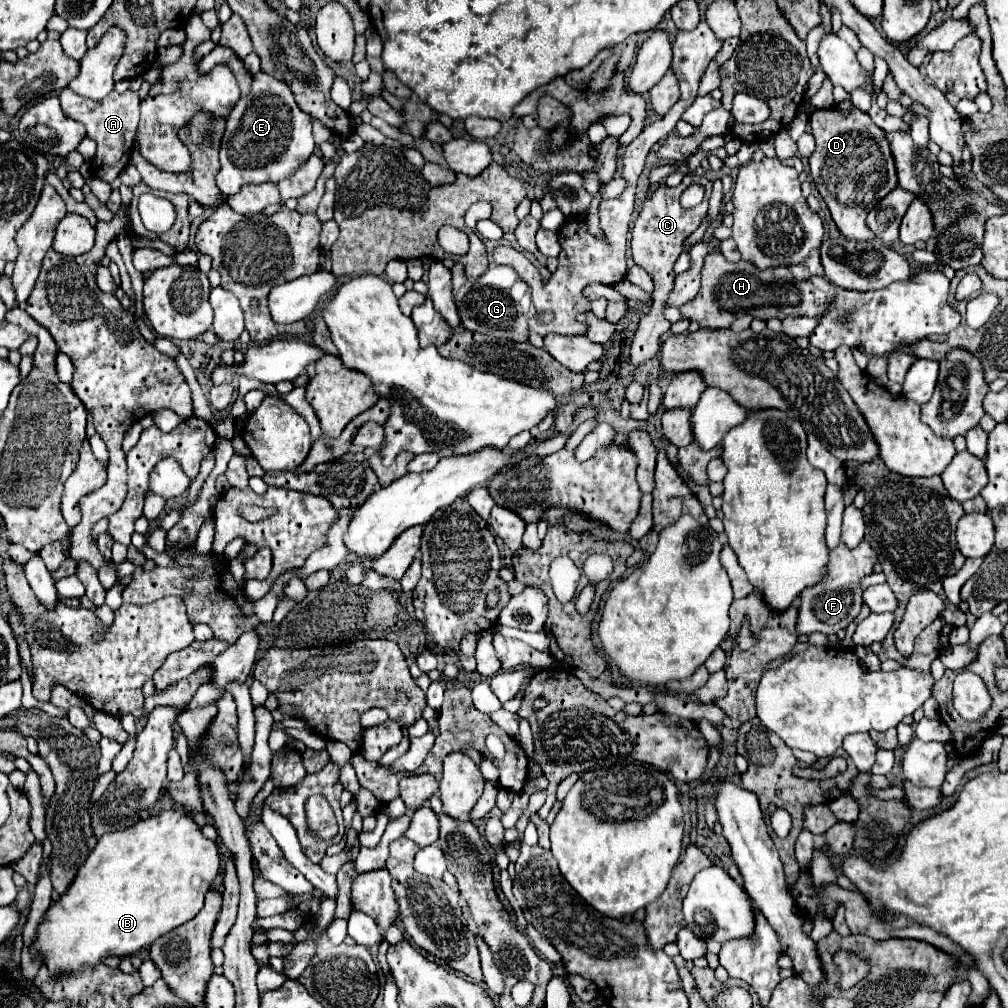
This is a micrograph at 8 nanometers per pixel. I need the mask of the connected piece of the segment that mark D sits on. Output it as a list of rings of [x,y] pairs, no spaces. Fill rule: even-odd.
[[[836,106],[816,110],[810,116],[810,128],[816,138],[816,150],[810,156],[810,174],[830,210],[834,224],[848,240],[874,238],[874,232],[866,226],[866,216],[876,202],[884,198],[884,194],[898,186],[886,132],[858,108],[852,108],[848,116],[842,116]]]

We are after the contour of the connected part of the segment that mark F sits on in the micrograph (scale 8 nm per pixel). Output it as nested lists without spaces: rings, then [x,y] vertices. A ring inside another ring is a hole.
[[[862,540],[856,548],[848,548],[844,542],[836,546],[836,550],[830,550],[830,566],[828,574],[824,576],[824,582],[804,590],[800,596],[800,608],[798,608],[798,634],[812,634],[812,632],[824,632],[824,634],[836,634],[840,628],[848,626],[862,608],[862,578],[874,572],[878,558],[872,546]]]

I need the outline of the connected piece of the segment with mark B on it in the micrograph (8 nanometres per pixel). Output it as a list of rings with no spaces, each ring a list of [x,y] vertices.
[[[162,810],[148,820],[136,822],[136,826],[104,834],[80,868],[68,892],[60,898],[60,902],[52,902],[46,910],[32,950],[44,956],[44,964],[52,976],[78,970],[84,964],[94,966],[108,954],[116,954],[118,958],[130,956],[146,944],[152,944],[168,930],[192,920],[204,906],[204,896],[212,888],[218,870],[220,856],[216,844],[208,840],[192,816],[182,810]]]

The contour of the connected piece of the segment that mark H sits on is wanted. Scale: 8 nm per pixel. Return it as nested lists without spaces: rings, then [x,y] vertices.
[[[714,252],[714,254],[708,254],[704,260],[700,292],[696,294],[696,298],[680,306],[680,314],[690,322],[698,322],[700,328],[728,328],[738,316],[744,316],[744,314],[750,314],[764,322],[768,318],[784,320],[786,316],[820,316],[828,312],[834,298],[836,298],[836,288],[824,276],[812,276],[810,280],[796,280],[788,270],[788,266],[772,266],[772,268],[760,270],[752,262],[744,262],[744,260],[728,262],[720,252]]]

